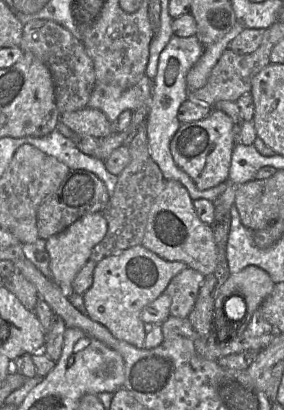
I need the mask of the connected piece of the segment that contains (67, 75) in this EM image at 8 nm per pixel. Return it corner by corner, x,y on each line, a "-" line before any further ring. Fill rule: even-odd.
37,19
23,27
20,47
31,52
51,73
55,101
60,114
78,111
88,105
96,85
94,64
84,45
62,25
47,19

